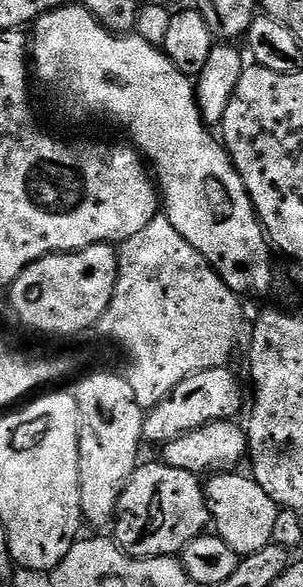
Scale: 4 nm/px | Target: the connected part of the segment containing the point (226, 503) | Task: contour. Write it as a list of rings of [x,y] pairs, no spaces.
[[[241,471],[218,473],[210,476],[204,486],[205,497],[209,500],[211,525],[216,536],[221,537],[223,543],[231,547],[231,551],[247,558],[271,544],[275,531],[275,515],[279,507],[252,476],[245,474],[244,477],[243,474]]]

